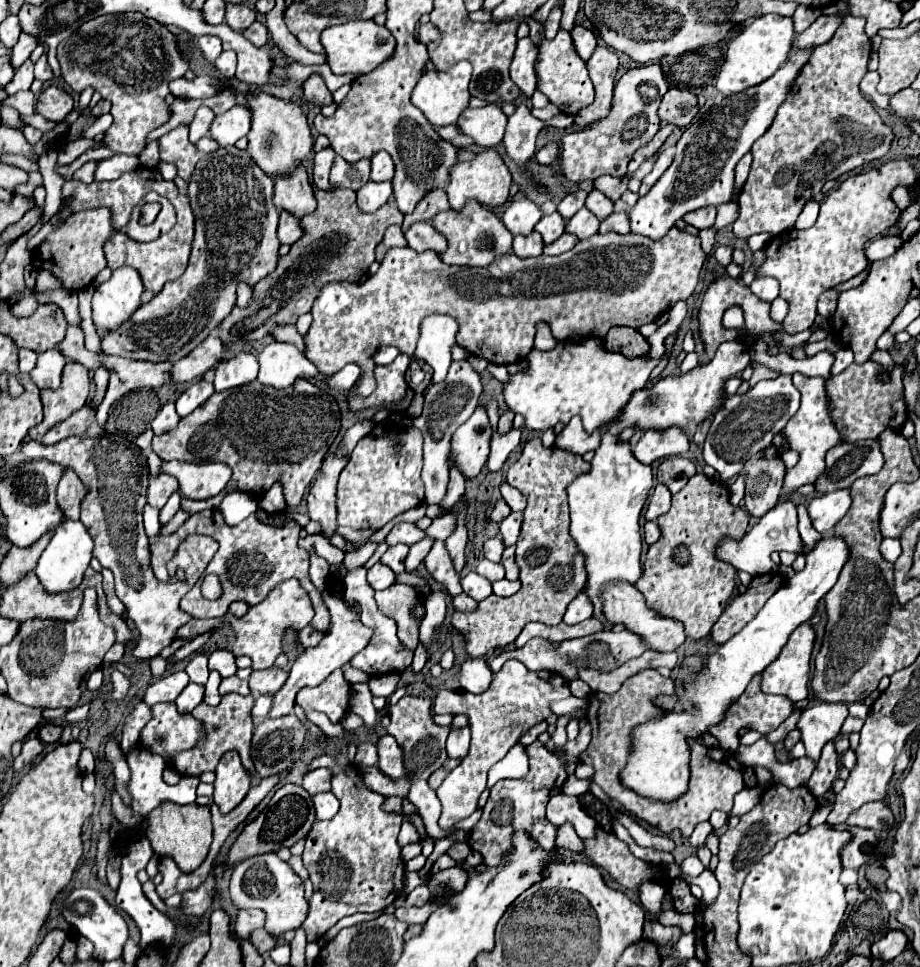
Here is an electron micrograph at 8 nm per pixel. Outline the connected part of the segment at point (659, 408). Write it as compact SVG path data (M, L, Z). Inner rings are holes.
M724 343L718 347L718 351L710 363L698 365L692 371L688 371L686 375L660 379L660 381L636 391L632 395L630 403L626 405L624 413L620 415L620 419L614 421L608 427L608 431L612 431L616 435L624 427L630 427L630 425L634 425L636 429L664 429L670 425L678 425L684 429L688 425L690 417L698 425L706 417L712 417L716 413L716 407L722 405L722 401L724 401L722 385L726 383L726 379L730 379L732 375L738 375L744 367L748 367L748 363L750 363L750 353L746 351L746 347L740 347L740 343Z

